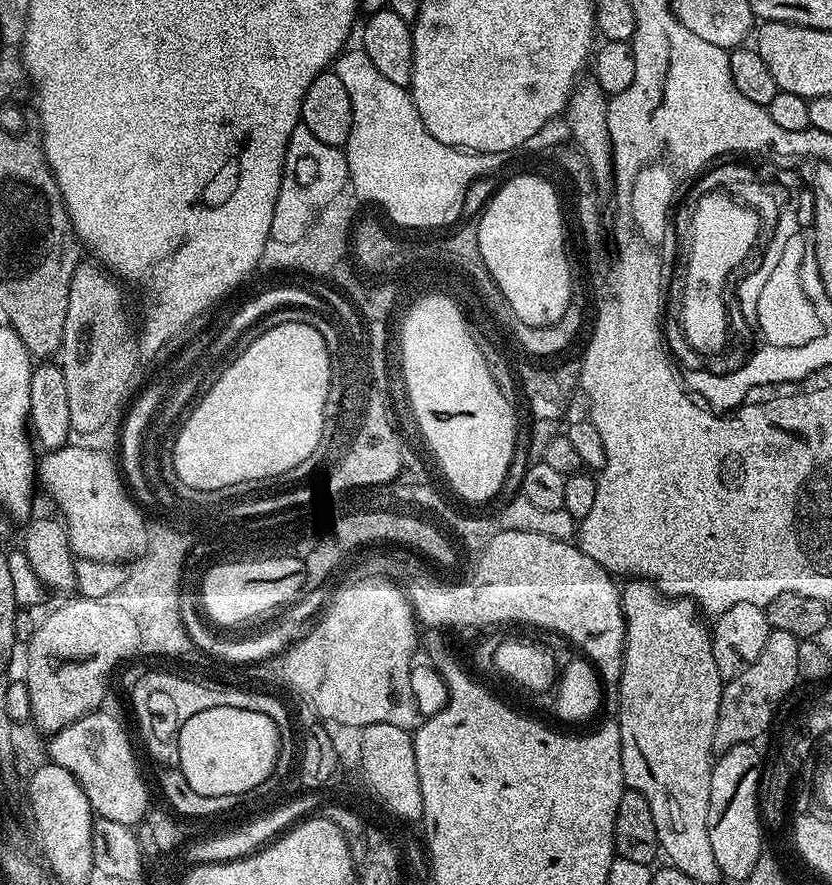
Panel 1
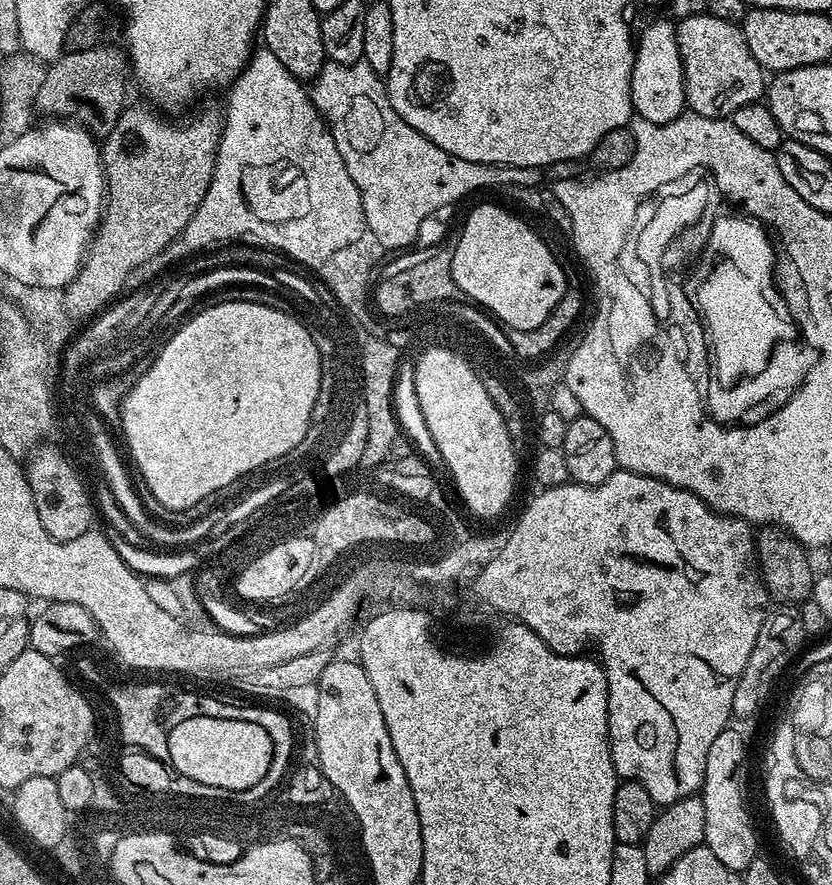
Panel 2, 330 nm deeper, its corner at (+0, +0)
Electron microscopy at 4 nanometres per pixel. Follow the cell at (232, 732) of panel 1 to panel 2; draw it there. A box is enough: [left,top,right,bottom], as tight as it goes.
[168,721,268,788]

